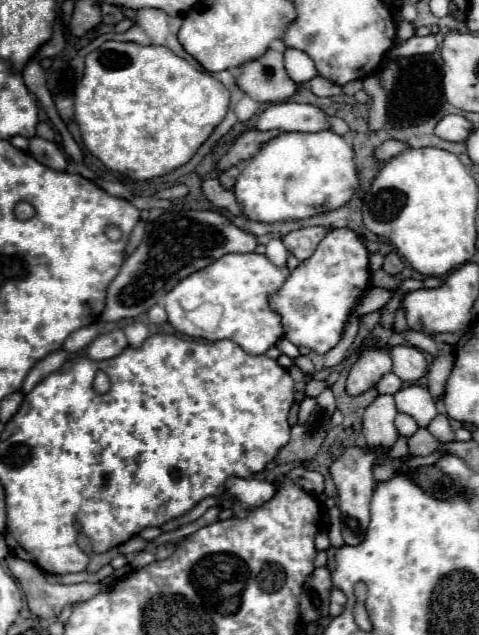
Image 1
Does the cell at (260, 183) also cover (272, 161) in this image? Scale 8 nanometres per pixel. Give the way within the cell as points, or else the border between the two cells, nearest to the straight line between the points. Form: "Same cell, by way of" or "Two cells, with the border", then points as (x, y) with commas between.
Same cell, by way of (267, 174)

